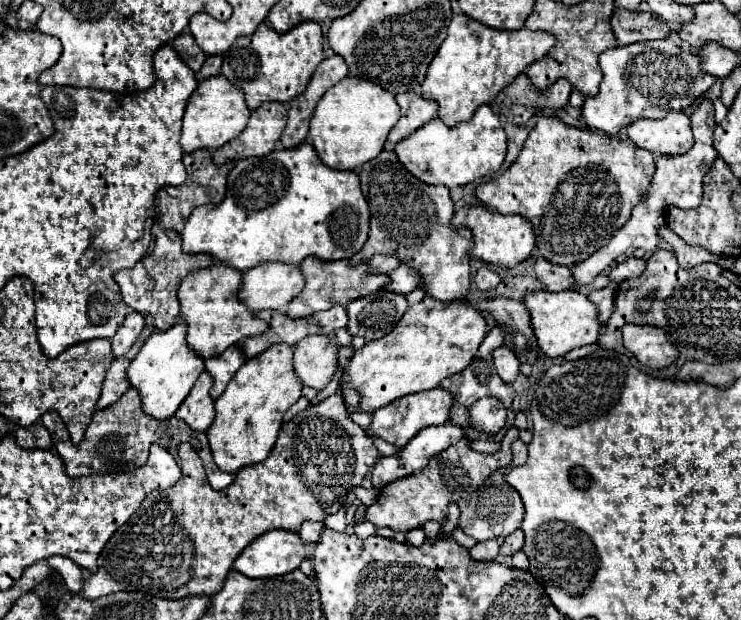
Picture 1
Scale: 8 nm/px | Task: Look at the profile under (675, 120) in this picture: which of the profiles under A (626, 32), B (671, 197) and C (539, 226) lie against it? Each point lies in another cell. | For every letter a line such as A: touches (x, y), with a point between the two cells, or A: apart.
A: apart
B: touches (690, 146)
C: touches (640, 147)

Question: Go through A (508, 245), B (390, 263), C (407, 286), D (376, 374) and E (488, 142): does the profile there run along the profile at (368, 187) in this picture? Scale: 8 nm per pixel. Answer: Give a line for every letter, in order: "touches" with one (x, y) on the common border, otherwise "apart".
A: touches (464, 227)
B: touches (387, 254)
C: touches (416, 269)
D: touches (444, 300)
E: touches (416, 176)

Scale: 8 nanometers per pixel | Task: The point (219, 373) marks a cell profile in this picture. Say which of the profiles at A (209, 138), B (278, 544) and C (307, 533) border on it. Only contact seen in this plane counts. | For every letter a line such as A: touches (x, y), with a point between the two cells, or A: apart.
A: apart
B: apart
C: apart

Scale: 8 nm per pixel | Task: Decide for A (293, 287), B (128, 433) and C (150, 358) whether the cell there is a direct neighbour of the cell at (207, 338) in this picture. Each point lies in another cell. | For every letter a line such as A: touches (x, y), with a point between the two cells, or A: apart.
A: touches (241, 299)
B: apart
C: touches (188, 342)

